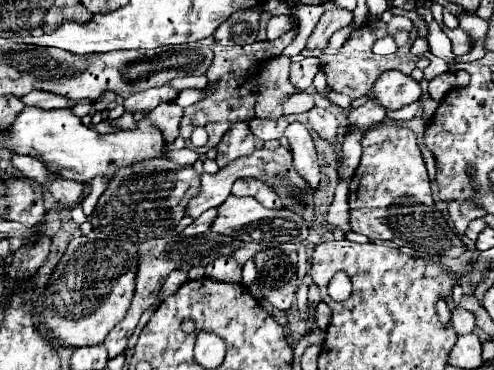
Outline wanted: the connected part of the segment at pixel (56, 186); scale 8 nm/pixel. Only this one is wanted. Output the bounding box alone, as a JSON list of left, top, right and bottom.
[48,176,88,224]

